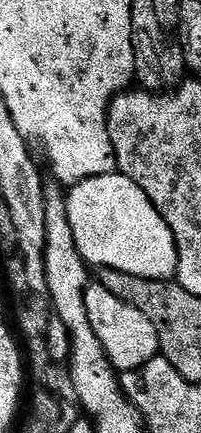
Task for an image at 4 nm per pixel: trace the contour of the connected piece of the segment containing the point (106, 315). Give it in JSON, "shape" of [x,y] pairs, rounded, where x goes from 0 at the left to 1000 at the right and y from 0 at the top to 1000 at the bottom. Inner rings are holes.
{"shape":[[[433,658],[418,709],[438,718],[438,746],[458,746],[458,764],[478,764],[478,783],[498,783],[572,852],[607,861],[662,861],[791,822],[776,755],[756,755],[756,746],[736,746],[736,737],[711,723],[677,718],[677,709],[617,700],[617,691],[577,691],[577,681],[557,681],[557,672],[532,672],[512,658]]]}

